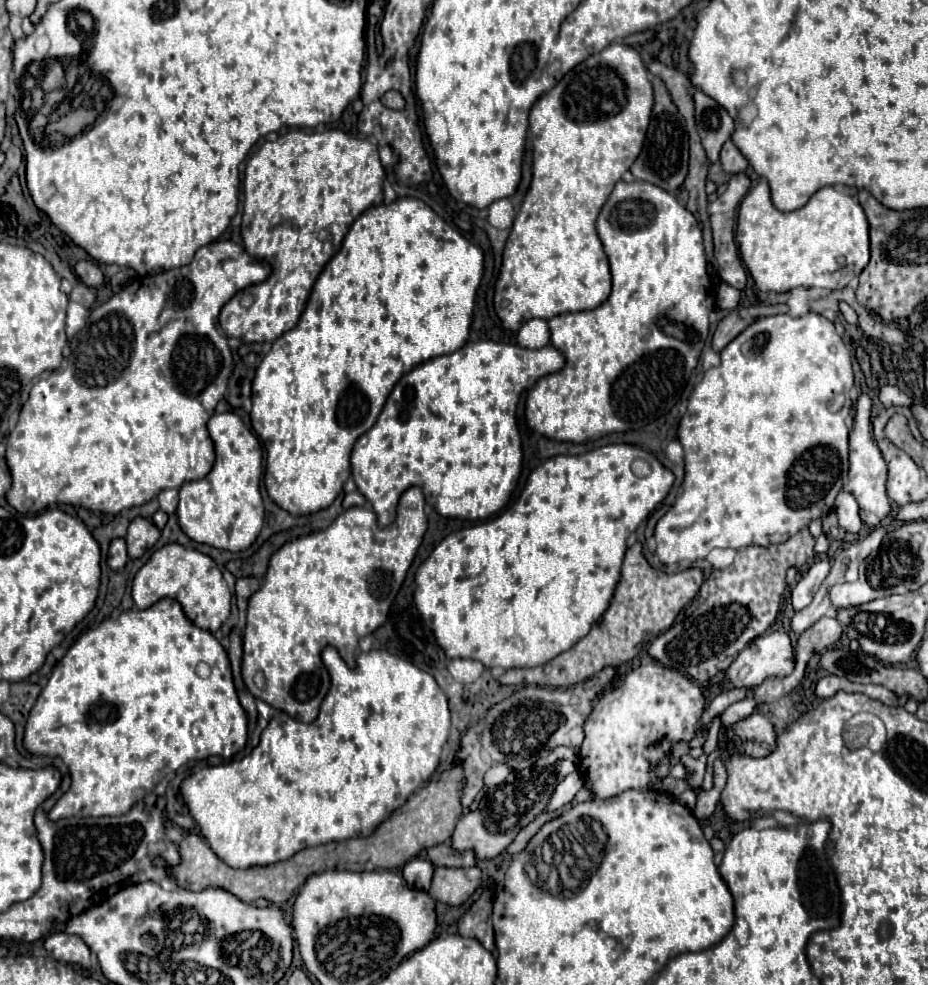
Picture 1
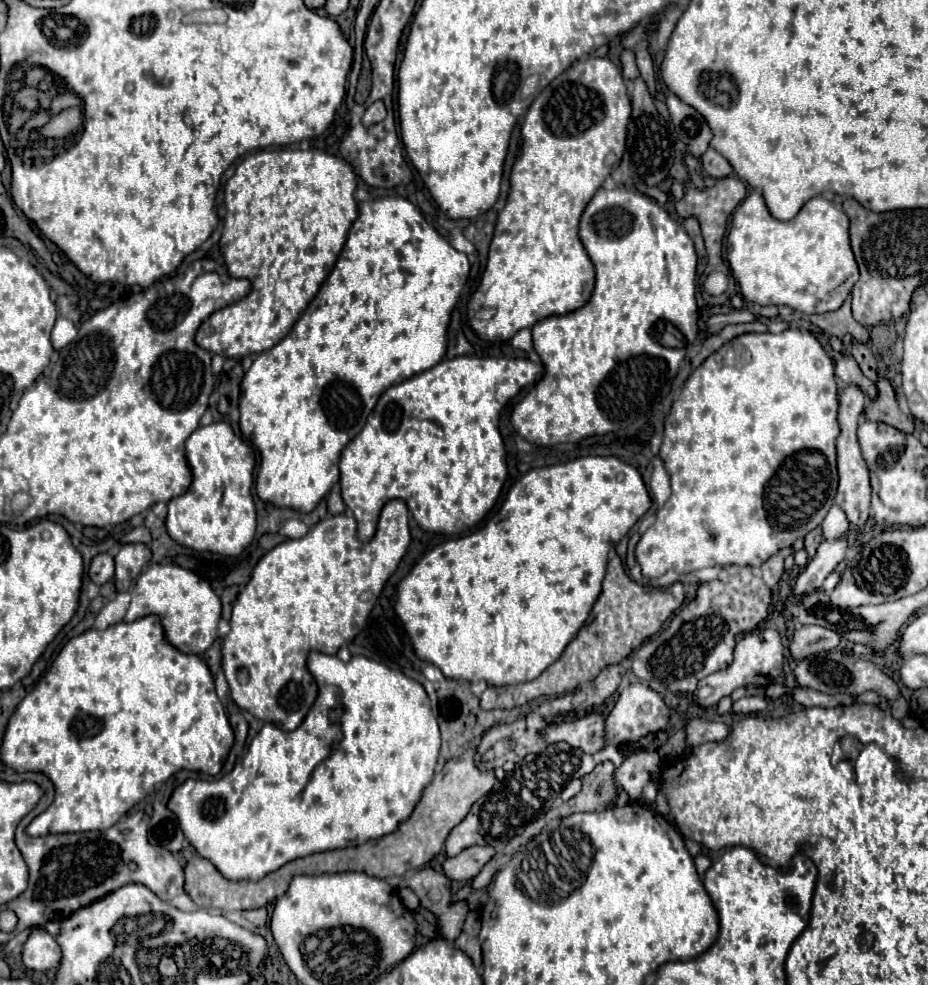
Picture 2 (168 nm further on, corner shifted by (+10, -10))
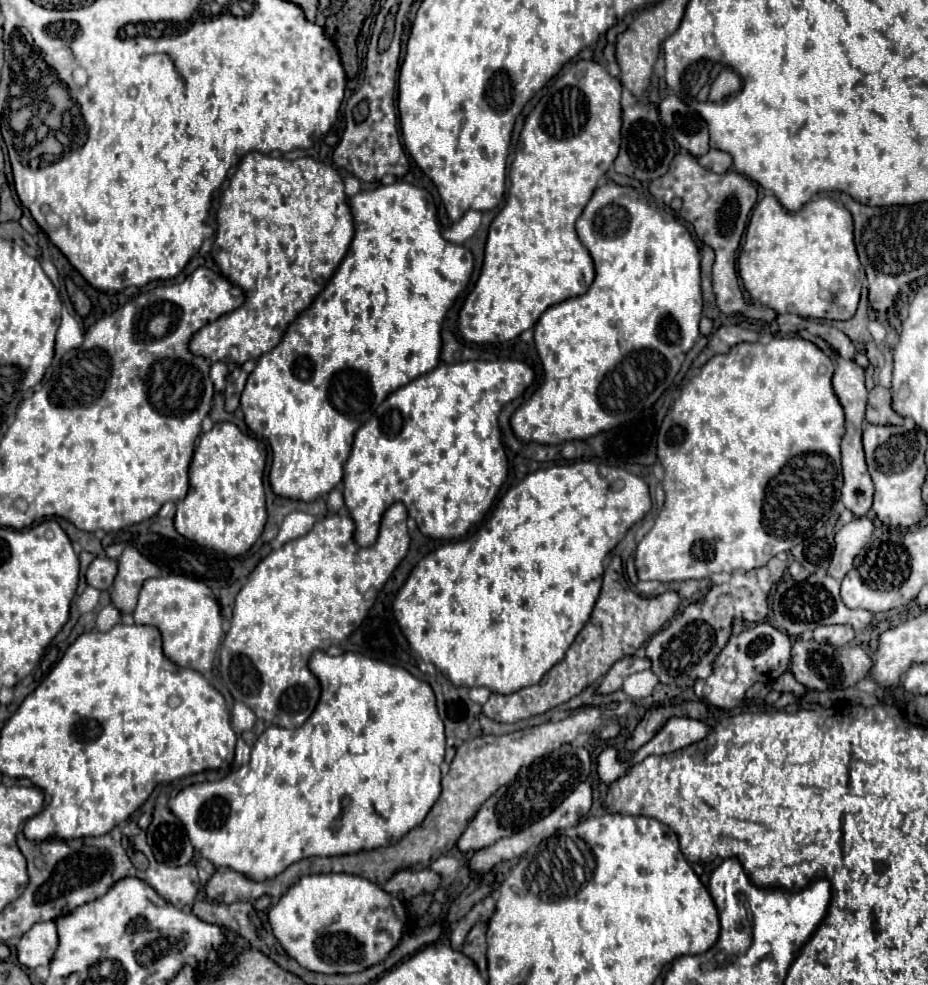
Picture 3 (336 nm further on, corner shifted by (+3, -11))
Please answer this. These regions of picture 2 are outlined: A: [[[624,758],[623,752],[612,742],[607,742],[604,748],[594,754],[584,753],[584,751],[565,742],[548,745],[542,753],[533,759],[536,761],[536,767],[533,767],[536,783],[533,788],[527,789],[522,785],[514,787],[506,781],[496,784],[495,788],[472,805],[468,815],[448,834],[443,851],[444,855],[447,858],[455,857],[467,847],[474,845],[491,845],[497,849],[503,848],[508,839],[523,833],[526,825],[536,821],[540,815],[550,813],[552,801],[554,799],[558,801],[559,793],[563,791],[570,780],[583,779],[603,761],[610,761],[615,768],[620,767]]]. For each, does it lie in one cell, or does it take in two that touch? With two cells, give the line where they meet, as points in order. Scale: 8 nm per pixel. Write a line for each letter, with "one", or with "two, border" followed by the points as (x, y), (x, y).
A: one

